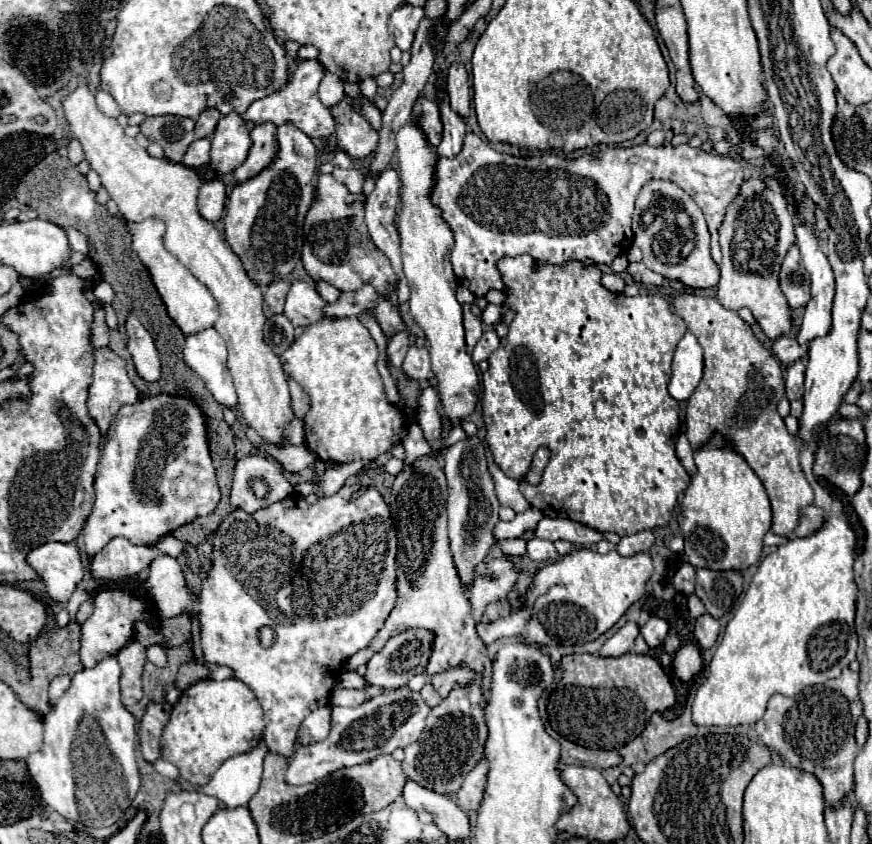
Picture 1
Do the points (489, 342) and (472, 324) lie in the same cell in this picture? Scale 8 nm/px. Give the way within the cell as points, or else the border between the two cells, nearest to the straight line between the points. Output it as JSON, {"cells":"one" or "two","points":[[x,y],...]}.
{"cells":"two","points":[[471,354],[473,353],[476,343],[480,340],[480,337],[482,337],[485,329]]}

